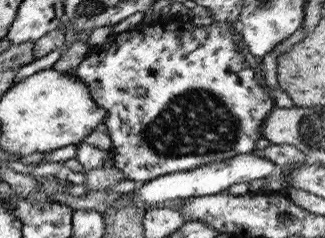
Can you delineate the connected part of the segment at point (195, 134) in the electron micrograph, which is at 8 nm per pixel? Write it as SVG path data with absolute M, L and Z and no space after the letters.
M217 22L207 25L207 27L196 26L193 29L185 29L185 27L183 29L181 27L175 29L173 27L169 31L167 31L167 25L144 24L140 30L134 29L124 33L113 34L106 43L93 47L86 59L78 66L76 75L89 88L93 100L99 104L99 107L105 108L103 124L107 126L109 136L111 136L113 142L111 147L113 156L115 156L113 167L125 172L127 179L142 183L157 179L157 177L165 174L192 170L211 162L223 161L234 155L255 150L257 142L264 137L262 128L264 127L265 117L271 113L271 109L275 105L268 92L257 84L254 70L239 52L241 51L233 42L230 23Z

